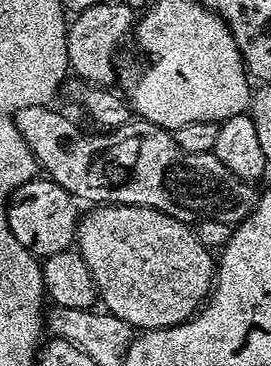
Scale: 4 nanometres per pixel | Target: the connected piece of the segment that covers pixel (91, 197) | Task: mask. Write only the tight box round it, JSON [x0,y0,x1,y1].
[16,105,255,227]

